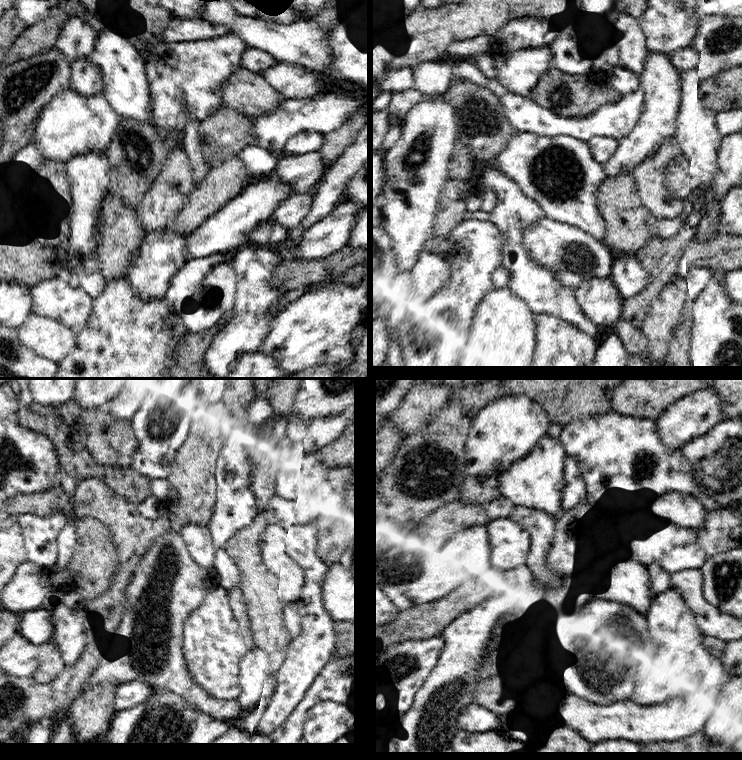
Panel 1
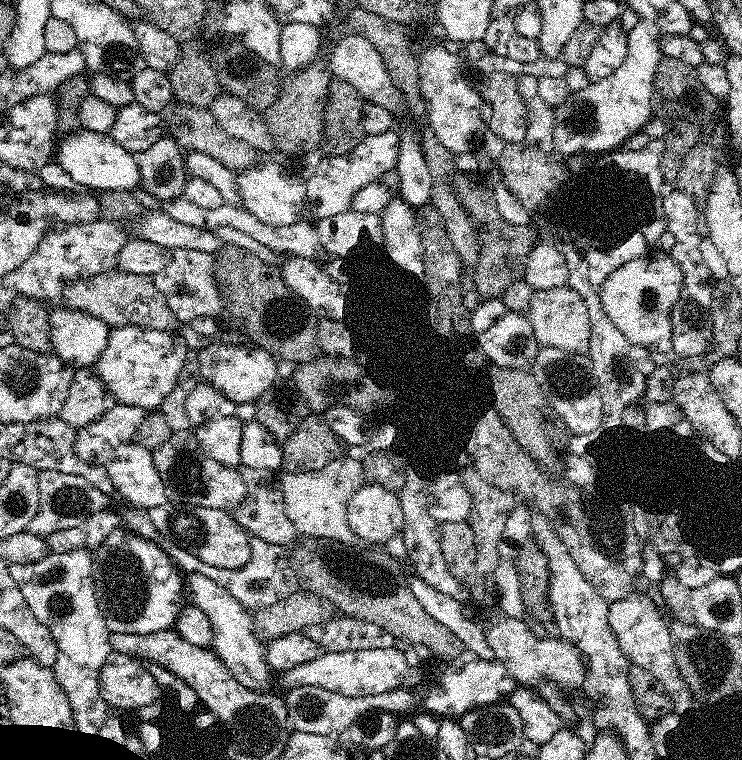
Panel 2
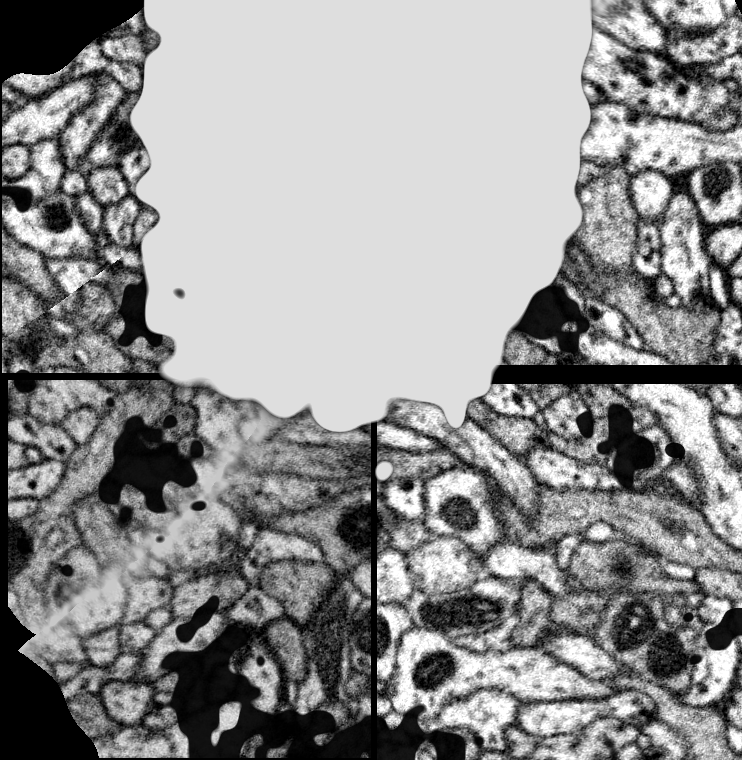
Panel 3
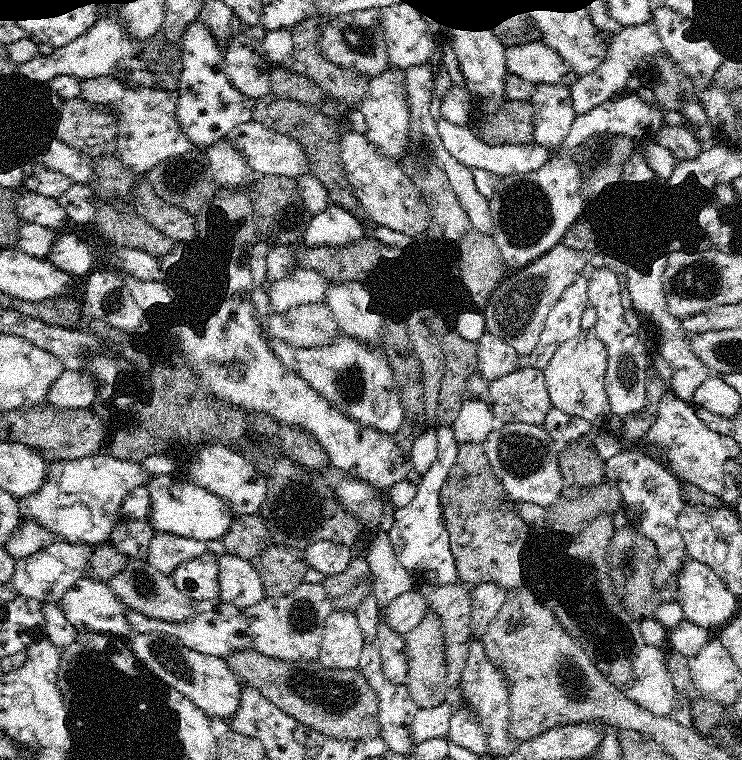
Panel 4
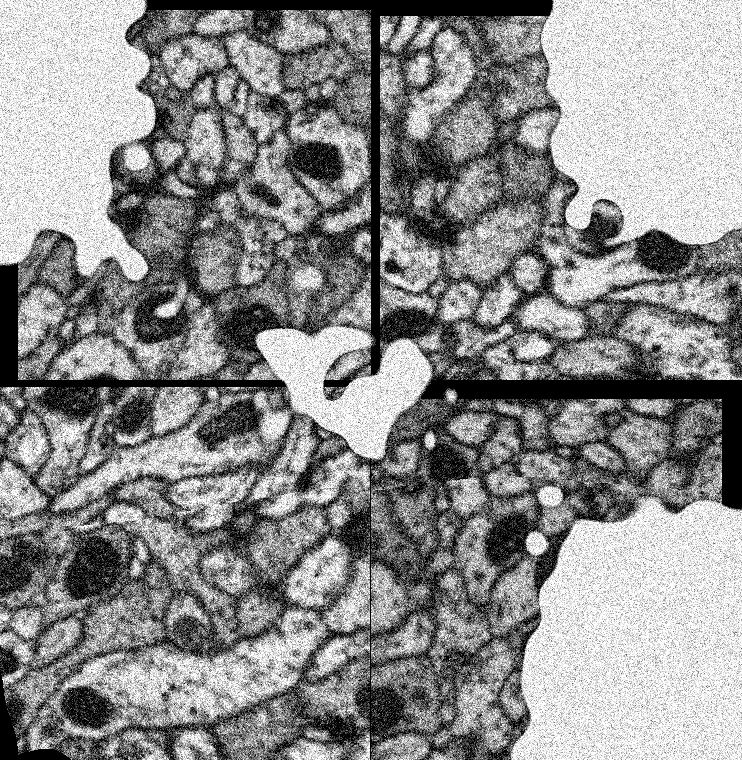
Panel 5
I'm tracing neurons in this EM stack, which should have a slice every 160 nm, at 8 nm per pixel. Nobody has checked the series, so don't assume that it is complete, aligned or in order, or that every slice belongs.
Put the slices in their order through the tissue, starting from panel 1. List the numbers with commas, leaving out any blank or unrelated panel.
1, 4, 2, 3, 5

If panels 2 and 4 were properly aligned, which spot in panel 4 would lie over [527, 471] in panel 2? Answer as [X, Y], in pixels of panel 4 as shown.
[491, 562]

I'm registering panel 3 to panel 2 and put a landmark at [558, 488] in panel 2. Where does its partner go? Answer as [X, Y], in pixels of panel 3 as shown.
[594, 515]

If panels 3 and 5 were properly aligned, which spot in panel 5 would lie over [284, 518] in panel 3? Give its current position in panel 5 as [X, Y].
[285, 263]

